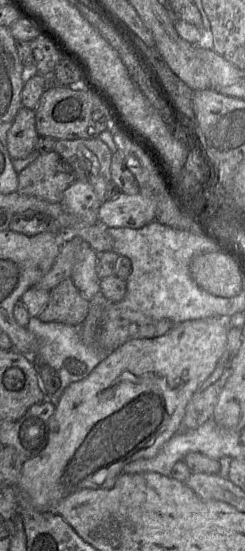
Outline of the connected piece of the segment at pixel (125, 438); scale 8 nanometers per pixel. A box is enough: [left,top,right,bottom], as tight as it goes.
[18,317,229,511]

